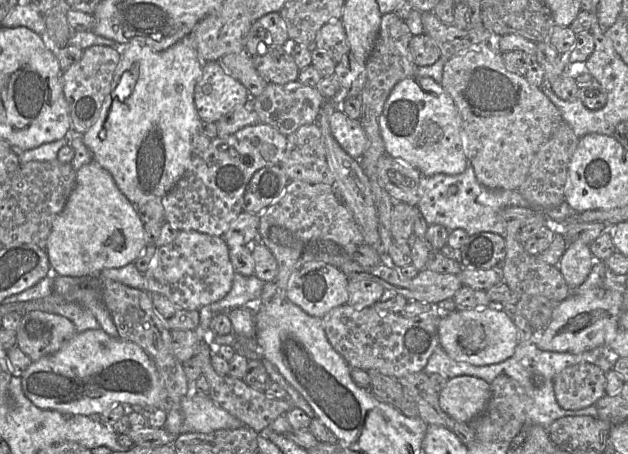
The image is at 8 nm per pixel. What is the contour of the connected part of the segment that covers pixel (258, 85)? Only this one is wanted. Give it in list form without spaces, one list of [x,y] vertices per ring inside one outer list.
[[[246,49],[238,53],[227,54],[218,62],[229,75],[245,86],[250,98],[259,96],[268,84],[256,70],[252,56]]]

